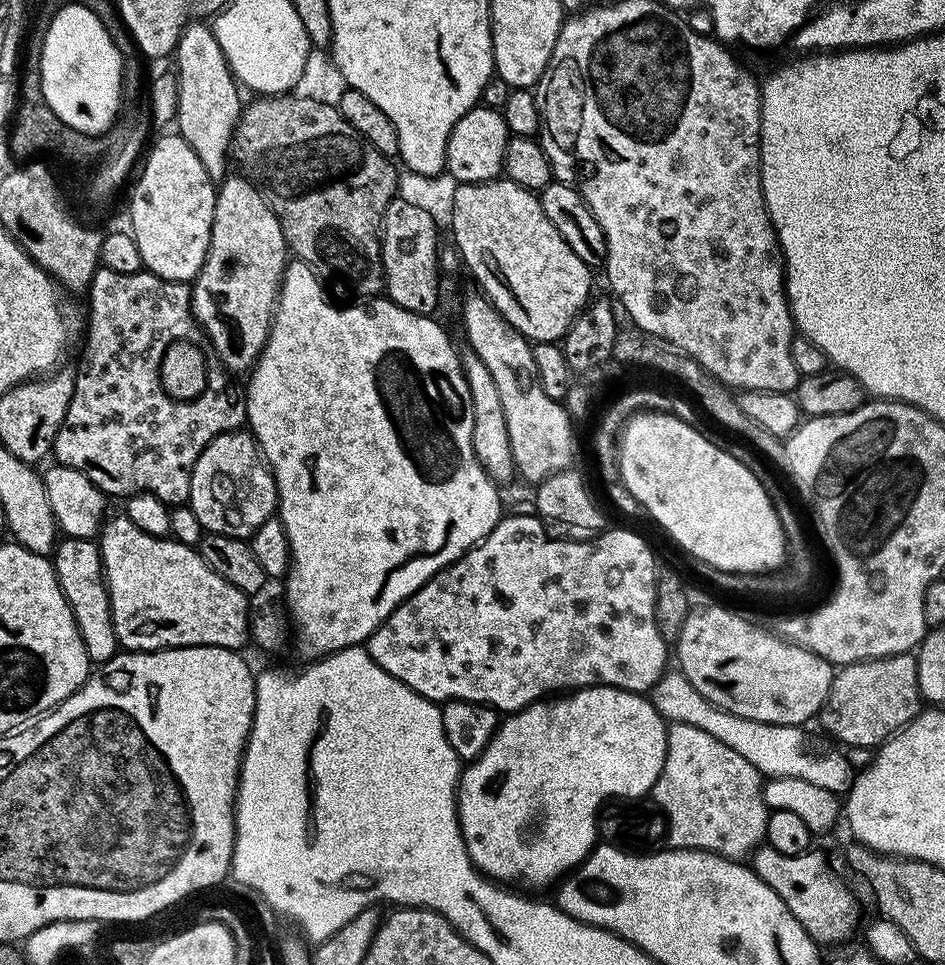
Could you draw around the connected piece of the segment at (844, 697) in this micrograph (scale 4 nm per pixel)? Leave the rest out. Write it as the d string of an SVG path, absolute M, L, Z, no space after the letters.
M912 652L845 664L832 677L830 694L822 709L824 728L841 745L875 749L922 711L918 666Z

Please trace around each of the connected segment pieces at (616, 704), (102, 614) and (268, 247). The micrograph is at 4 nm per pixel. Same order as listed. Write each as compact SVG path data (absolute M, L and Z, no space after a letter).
M593 686L581 688L571 694L561 695L559 698L548 698L524 708L520 712L513 712L507 718L499 721L492 740L482 750L477 760L471 761L461 771L458 781L458 795L456 798L456 812L460 815L460 829L466 850L470 854L472 864L493 882L504 886L525 884L528 888L544 888L547 884L555 885L557 881L569 872L580 867L587 860L592 849L598 844L598 813L600 803L607 796L645 796L651 793L654 782L664 765L666 758L666 742L668 741L668 724L651 699L634 692L623 692L621 688L611 686Z
M69 536L57 543L51 561L56 567L56 577L62 594L82 634L82 642L86 646L89 661L96 666L104 664L117 655L118 641L112 621L112 607L108 601L108 587L104 584L104 567L100 565L99 543L95 539Z
M225 175L216 189L208 257L190 284L192 312L225 369L248 374L268 341L290 253L282 226L260 189L247 176L232 175Z

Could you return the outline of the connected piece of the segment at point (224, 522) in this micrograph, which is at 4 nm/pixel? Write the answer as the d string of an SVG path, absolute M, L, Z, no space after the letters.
M248 430L224 432L202 450L190 478L188 504L198 514L205 533L251 538L262 522L278 512L276 479L268 467L256 437Z

